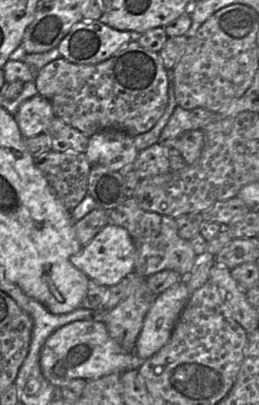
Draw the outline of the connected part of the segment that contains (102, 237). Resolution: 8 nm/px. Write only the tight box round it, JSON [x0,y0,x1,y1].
[71,224,135,287]

